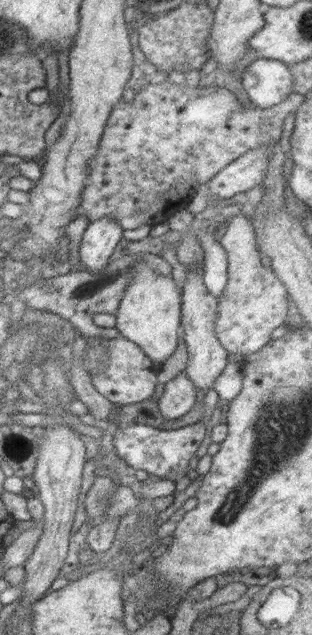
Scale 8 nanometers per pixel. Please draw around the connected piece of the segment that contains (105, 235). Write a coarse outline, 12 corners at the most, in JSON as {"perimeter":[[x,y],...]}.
{"perimeter":[[114,218],[90,222],[80,243],[83,270],[104,271],[124,229]]}

